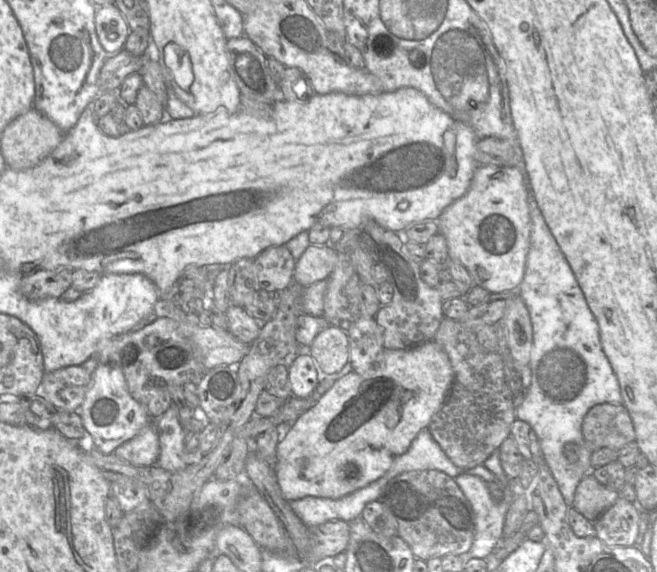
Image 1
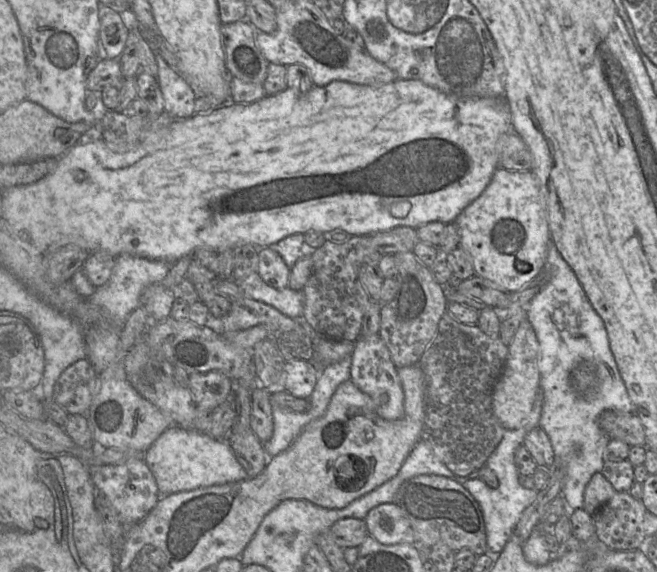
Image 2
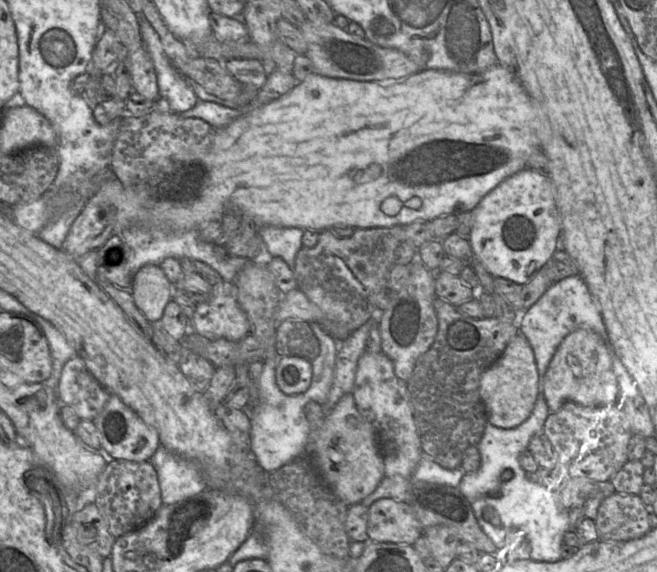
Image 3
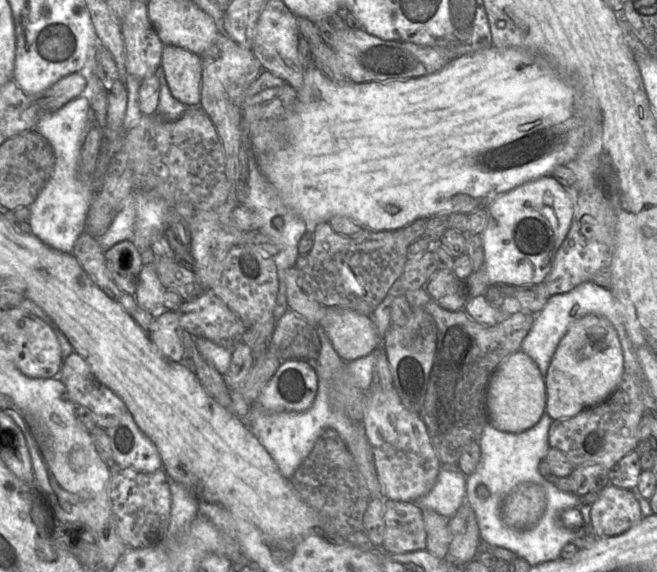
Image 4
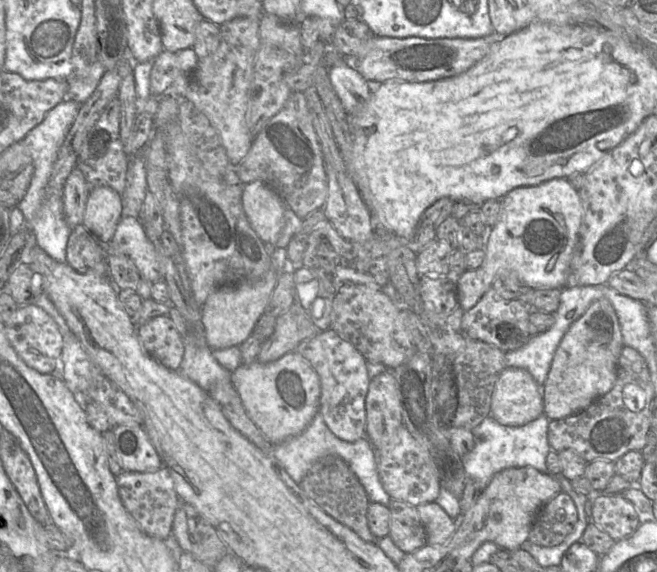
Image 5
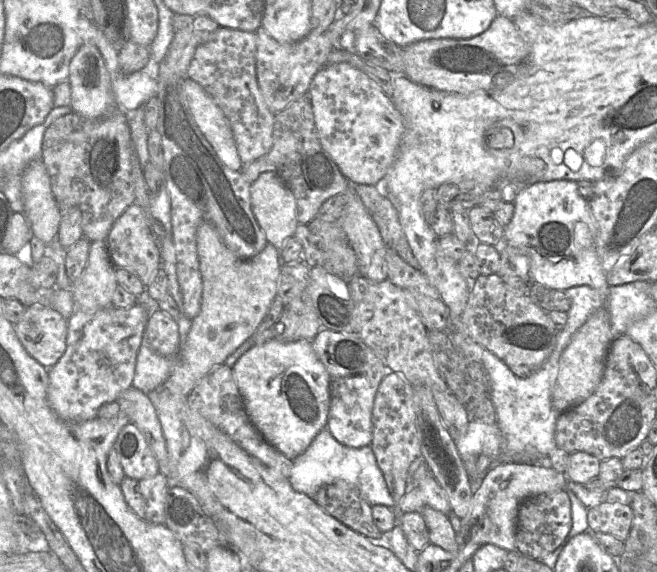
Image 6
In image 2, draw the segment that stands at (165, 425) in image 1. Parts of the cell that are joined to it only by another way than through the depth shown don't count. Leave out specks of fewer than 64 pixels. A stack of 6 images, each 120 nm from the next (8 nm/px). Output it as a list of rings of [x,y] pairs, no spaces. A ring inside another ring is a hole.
[[[178,425],[167,428],[144,453],[161,496],[198,488],[237,482],[248,478],[227,439],[214,439],[194,429]]]

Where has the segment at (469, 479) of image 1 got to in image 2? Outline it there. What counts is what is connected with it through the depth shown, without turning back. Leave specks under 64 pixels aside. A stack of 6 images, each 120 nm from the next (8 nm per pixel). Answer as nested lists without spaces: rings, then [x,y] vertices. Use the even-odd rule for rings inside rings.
[[[540,388],[538,389],[537,400],[533,411],[524,422],[524,425],[516,430],[506,430],[500,443],[488,457],[485,465],[496,474],[499,482],[497,488],[490,488],[481,479],[469,480],[462,485],[473,496],[481,508],[485,524],[487,548],[489,551],[500,554],[508,539],[513,534],[522,512],[532,504],[537,497],[537,491],[535,489],[527,489],[520,485],[518,481],[520,474],[514,463],[514,454],[517,448],[523,445],[526,434],[530,430],[539,427],[542,407],[543,392]]]

